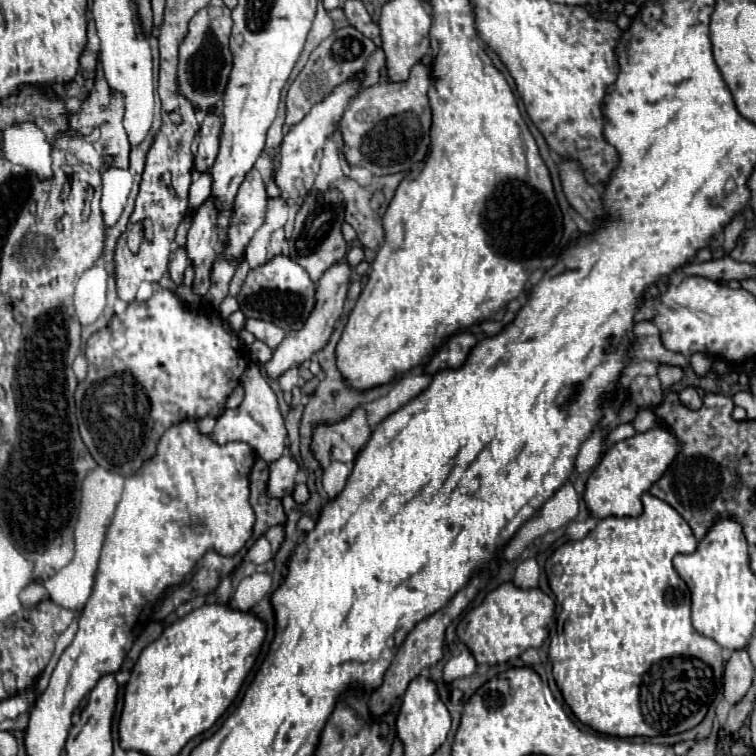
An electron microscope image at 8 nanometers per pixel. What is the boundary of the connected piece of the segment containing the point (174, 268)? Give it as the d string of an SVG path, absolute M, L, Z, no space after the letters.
M177 247L173 259L169 261L169 275L171 275L171 281L181 285L183 283L185 269L189 265L189 259L187 259L187 253L183 247Z

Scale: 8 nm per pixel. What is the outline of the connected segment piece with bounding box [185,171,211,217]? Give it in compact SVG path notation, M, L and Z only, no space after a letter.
M205 171L201 173L193 183L191 183L191 191L189 191L189 207L187 207L187 217L193 217L197 213L197 209L201 207L201 203L205 203L211 195L211 173Z

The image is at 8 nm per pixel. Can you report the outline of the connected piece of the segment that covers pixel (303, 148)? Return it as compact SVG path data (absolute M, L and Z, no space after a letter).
M359 81L343 83L341 87L337 87L337 91L333 91L329 97L325 97L321 103L317 103L309 111L309 115L301 123L293 125L291 131L283 137L281 153L279 153L279 167L275 169L275 175L273 175L273 181L281 191L281 199L287 201L287 199L295 199L295 197L305 197L311 191L313 181L319 173L319 163L323 157L323 143L335 131L335 125L341 119L349 99L353 95L357 95L359 91L361 91Z

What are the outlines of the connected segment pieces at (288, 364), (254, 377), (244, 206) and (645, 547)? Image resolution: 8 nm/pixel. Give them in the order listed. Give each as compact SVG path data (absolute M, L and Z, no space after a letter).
M337 263L333 265L329 271L325 271L325 275L319 279L317 283L317 291L315 291L315 307L309 313L307 321L303 323L301 329L291 331L283 343L273 351L273 357L263 365L265 375L269 379L279 379L285 371L289 371L291 367L299 367L303 365L307 359L311 359L311 355L315 355L317 351L321 351L329 339L331 333L335 329L335 321L341 317L343 313L343 305L347 299L347 289L349 289L349 275L353 273L353 269L347 263Z
M251 363L241 375L241 387L245 389L245 399L237 409L225 409L225 415L221 415L221 419L217 419L217 425L211 433L211 439L219 445L231 443L231 441L243 441L247 445L251 445L255 449L255 453L265 459L267 463L279 459L287 447L287 429L285 429L285 421L279 413L277 407L277 397L273 393L273 389L269 387L269 383L265 381L265 377L261 375L261 369L257 363Z
M251 169L239 187L235 207L233 207L229 245L225 247L225 255L229 255L229 259L243 255L253 233L263 225L265 209L267 209L265 181L261 179L257 169Z
M645 493L641 497L643 501L643 513L639 517L605 517L597 523L593 531L589 531L581 541L569 541L561 545L551 559L545 563L545 573L549 577L551 591L556 597L555 600L559 605L558 616L556 621L556 635L550 639L548 658L553 663L553 677L557 681L557 687L563 693L565 703L571 707L575 717L589 725L591 729L613 735L613 737L657 737L657 735L673 735L673 733L683 733L687 729L693 729L699 725L713 703L715 695L721 691L721 677L723 677L723 657L721 657L721 647L703 635L699 635L693 625L691 625L691 597L687 591L685 581L677 575L673 567L673 557L679 553L693 553L697 549L697 539L693 537L691 527L687 521L665 501L653 497L651 493Z

